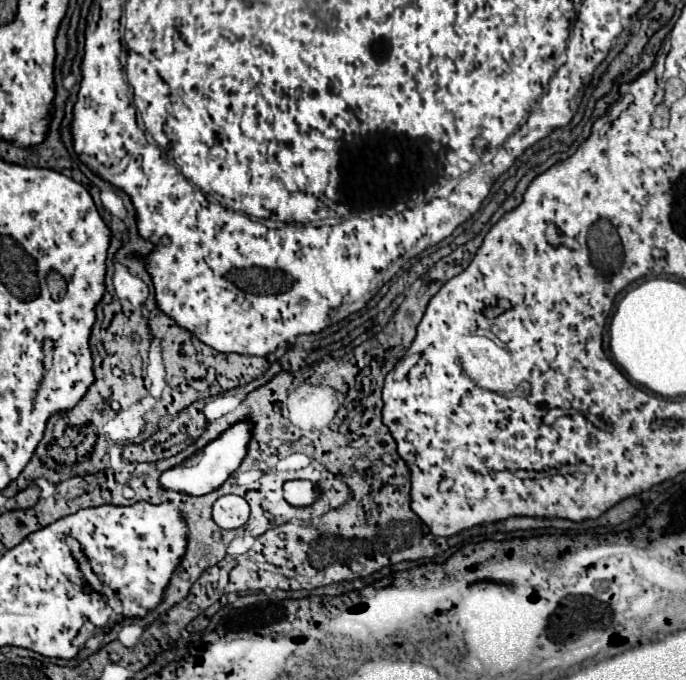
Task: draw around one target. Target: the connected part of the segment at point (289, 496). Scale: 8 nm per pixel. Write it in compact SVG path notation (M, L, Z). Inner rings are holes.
M291 480L284 484L284 498L292 506L310 506L317 496L316 485L310 480Z

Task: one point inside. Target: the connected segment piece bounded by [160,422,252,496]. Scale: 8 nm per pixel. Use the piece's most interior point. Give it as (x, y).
(209, 468)

